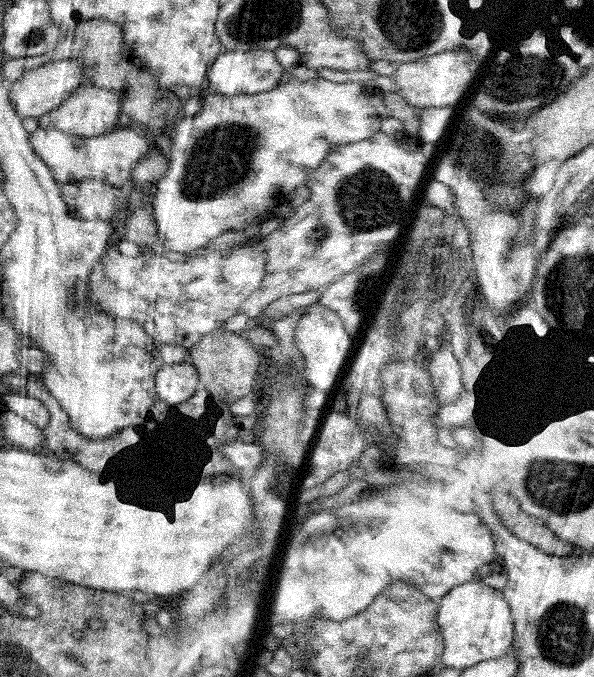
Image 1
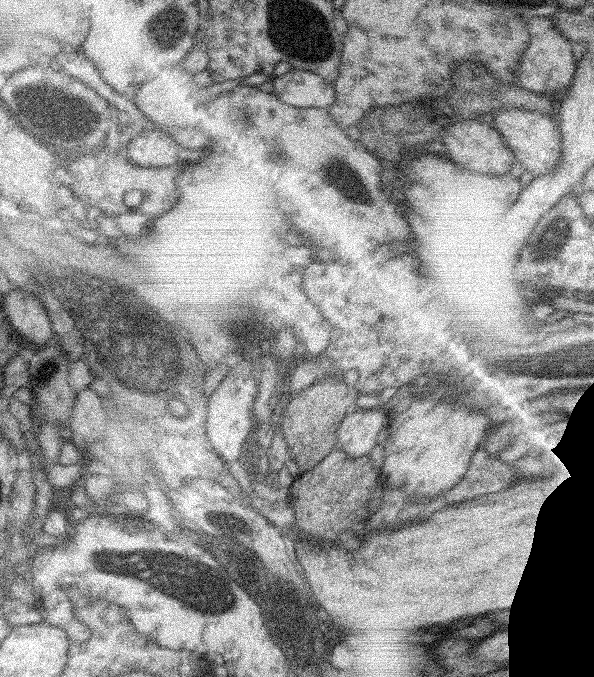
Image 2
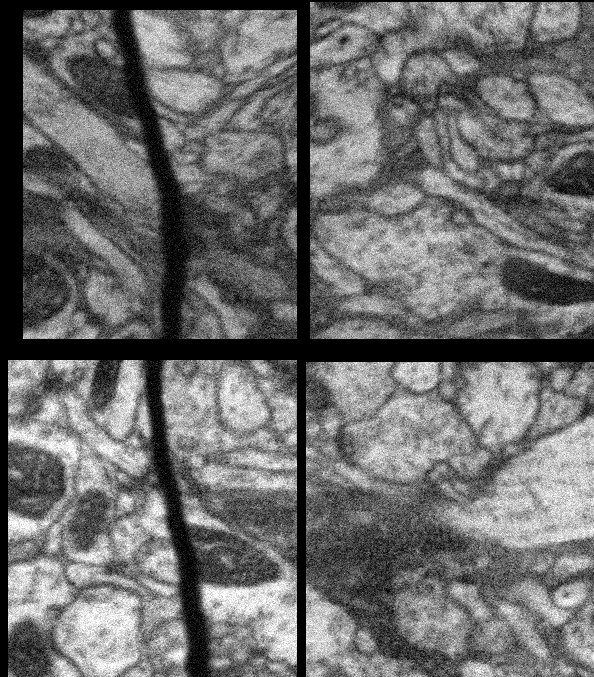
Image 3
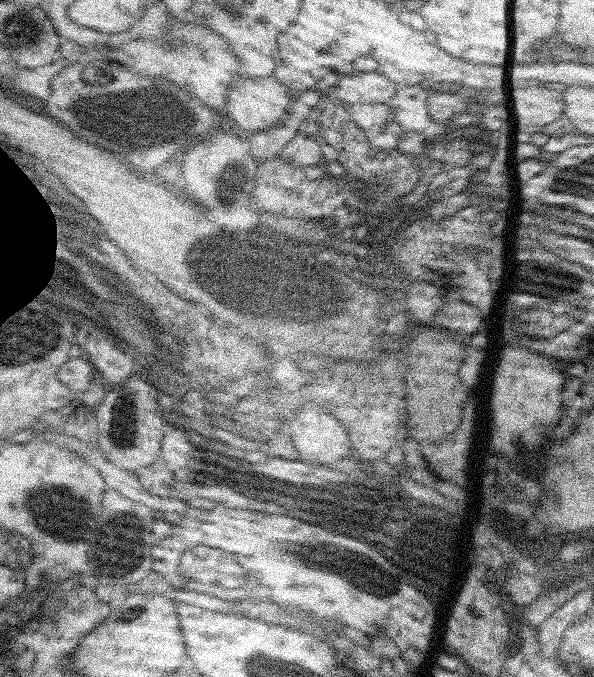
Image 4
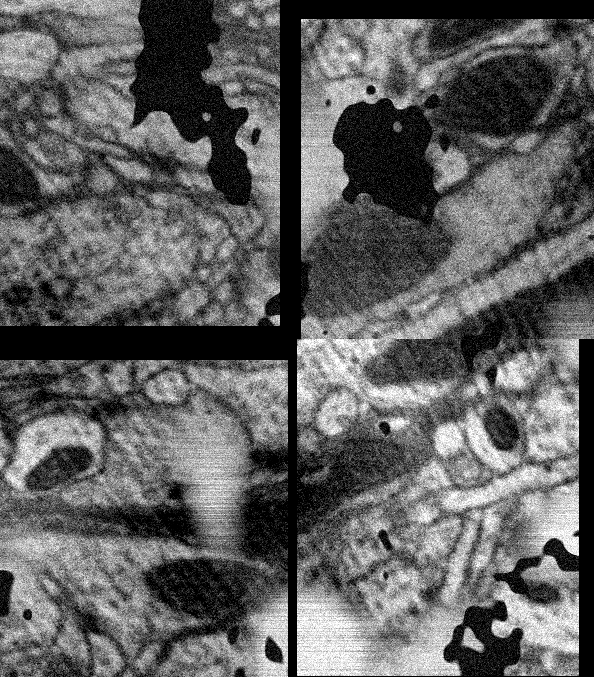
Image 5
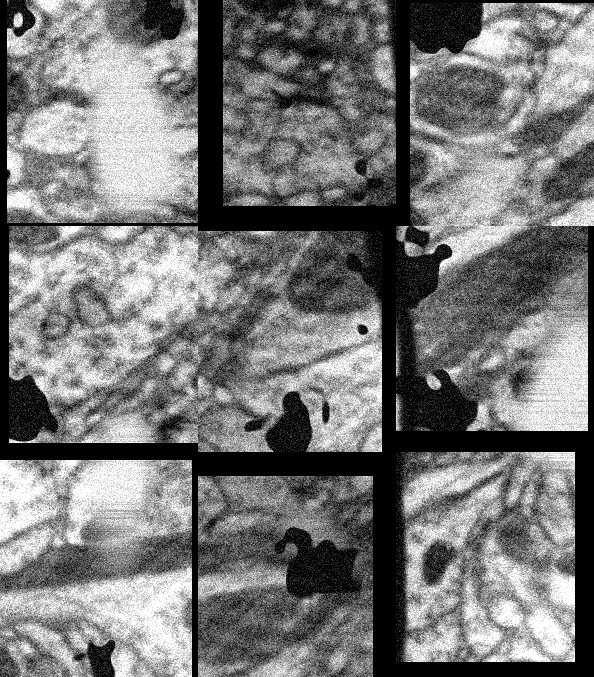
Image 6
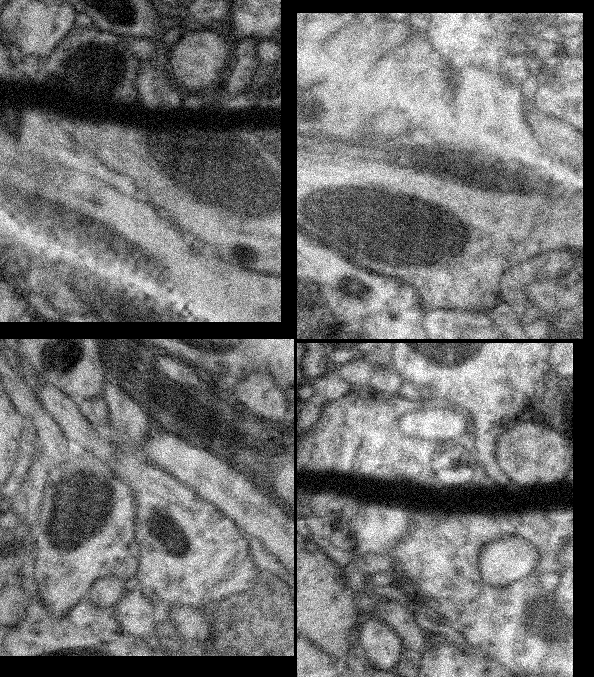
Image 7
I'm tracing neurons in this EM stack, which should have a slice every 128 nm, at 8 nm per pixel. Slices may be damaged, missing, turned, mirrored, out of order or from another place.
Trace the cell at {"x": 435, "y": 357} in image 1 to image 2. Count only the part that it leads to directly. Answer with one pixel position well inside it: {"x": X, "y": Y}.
{"x": 88, "y": 419}

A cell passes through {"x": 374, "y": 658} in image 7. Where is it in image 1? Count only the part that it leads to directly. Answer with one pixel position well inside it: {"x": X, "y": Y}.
{"x": 176, "y": 383}

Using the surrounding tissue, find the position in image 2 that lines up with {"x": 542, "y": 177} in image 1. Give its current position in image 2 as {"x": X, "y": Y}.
{"x": 15, "y": 202}

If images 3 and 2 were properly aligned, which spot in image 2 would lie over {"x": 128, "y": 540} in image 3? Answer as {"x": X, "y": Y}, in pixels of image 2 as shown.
{"x": 56, "y": 576}

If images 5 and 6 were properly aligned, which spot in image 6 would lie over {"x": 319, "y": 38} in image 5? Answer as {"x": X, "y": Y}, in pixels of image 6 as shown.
{"x": 364, "y": 5}

